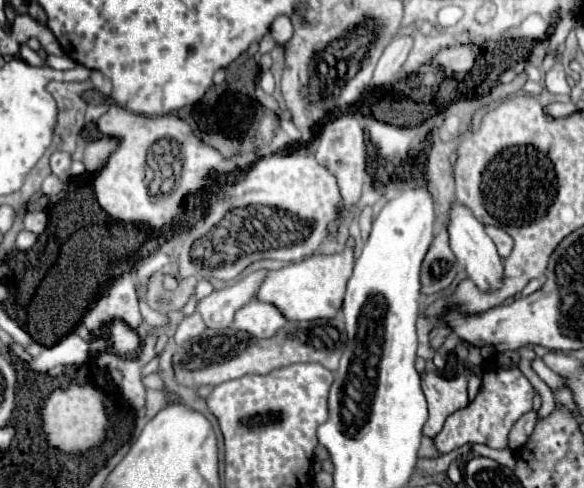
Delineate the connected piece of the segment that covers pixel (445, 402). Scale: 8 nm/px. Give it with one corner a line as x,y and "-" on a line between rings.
473,347
469,353
473,353
473,355
469,355
469,359
463,365
463,371
453,379
445,379
437,371
427,371
423,375
421,387
423,387
423,393
429,403
429,419
423,427
423,435
435,437
443,429
447,415
451,415
453,411
465,407
469,403
469,397
467,397
469,369
473,365
481,365
481,361
483,361
477,347

